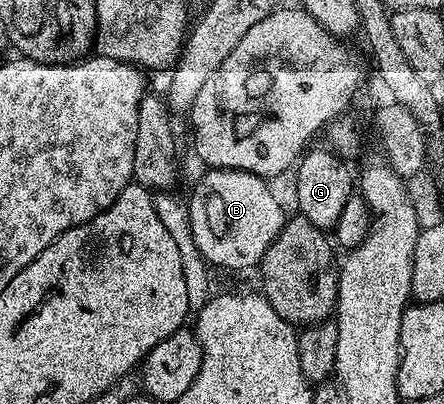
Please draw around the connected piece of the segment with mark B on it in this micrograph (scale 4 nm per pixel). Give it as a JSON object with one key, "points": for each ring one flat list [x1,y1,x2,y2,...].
{"points":[[213,170,200,178,200,183,192,190,192,199,187,199,188,219,192,225,194,244,200,257,209,267,221,266,224,270,244,270,247,266,255,267,263,258,266,248,279,236,286,221,286,213,280,207,278,199,265,179,244,170]]}

